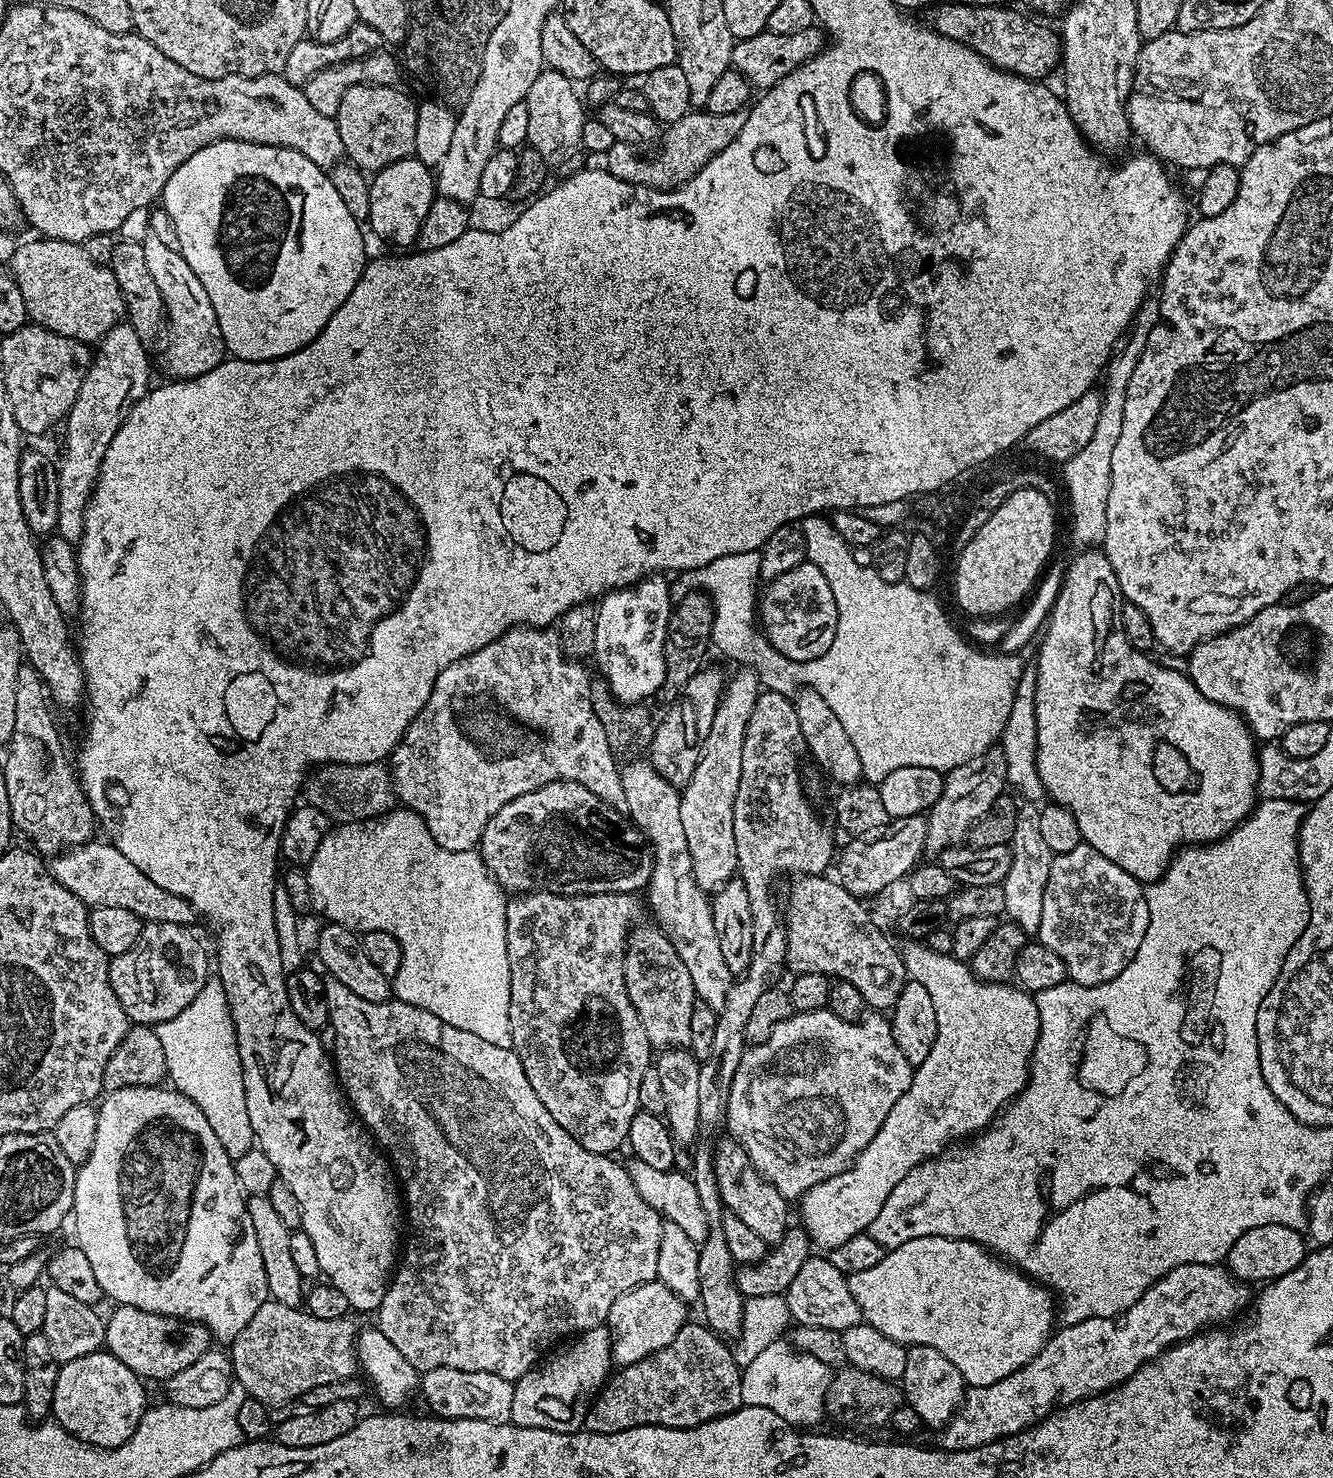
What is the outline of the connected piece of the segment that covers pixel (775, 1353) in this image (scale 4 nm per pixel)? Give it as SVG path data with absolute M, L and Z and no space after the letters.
M777 1342L767 1346L754 1362L742 1368L742 1405L762 1406L762 1410L771 1410L795 1428L812 1430L820 1419L825 1419L824 1395L828 1393L833 1375L833 1369L818 1362L818 1358Z

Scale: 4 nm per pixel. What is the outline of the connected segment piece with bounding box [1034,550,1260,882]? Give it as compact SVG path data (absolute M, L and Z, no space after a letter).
M1084 550L1065 567L1064 580L1059 594L1048 615L1046 627L1042 632L1044 641L1040 644L1040 653L1034 656L1037 666L1037 688L1034 694L1034 714L1036 715L1036 769L1042 782L1047 799L1051 803L1064 807L1074 816L1081 831L1083 843L1098 850L1099 854L1126 870L1127 874L1141 882L1156 880L1168 869L1173 856L1181 848L1189 845L1212 844L1222 839L1228 832L1234 831L1249 815L1258 803L1256 783L1258 782L1258 741L1248 729L1248 723L1239 711L1223 708L1217 700L1206 698L1194 686L1192 677L1176 668L1167 668L1159 664L1146 652L1139 652L1126 638L1122 626L1122 597L1114 566L1104 557L1103 551Z

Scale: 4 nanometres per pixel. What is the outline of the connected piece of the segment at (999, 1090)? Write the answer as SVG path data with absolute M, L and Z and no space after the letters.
M927 943L905 944L908 945L900 948L900 957L904 969L908 971L908 980L922 982L930 993L938 1014L938 1034L934 1046L930 1046L926 1062L915 1065L912 1085L906 1094L902 1094L902 1098L898 1098L898 1102L894 1102L890 1114L886 1114L886 1122L882 1122L882 1126L888 1130L898 1132L892 1152L886 1156L880 1168L894 1170L898 1176L884 1176L884 1184L832 1184L832 1178L826 1178L826 1182L818 1182L818 1186L799 1197L800 1216L804 1219L801 1220L802 1227L808 1231L813 1245L820 1247L821 1244L824 1250L842 1246L846 1238L868 1229L870 1222L878 1218L878 1210L882 1210L882 1202L886 1202L890 1190L894 1190L894 1186L898 1186L898 1182L906 1178L914 1166L939 1156L953 1141L960 1142L983 1132L1028 1084L1028 1067L1032 1064L1032 1051L1038 1044L1040 1033L1035 995L1012 982L989 984L980 981L965 961L952 954L938 954L938 950L930 950Z

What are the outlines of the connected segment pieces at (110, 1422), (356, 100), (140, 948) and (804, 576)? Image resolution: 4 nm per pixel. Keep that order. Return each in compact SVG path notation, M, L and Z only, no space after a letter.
M107 1350L86 1354L86 1358L74 1358L74 1362L61 1364L58 1382L54 1382L52 1416L55 1423L62 1425L71 1436L78 1437L82 1444L117 1448L138 1430L138 1422L149 1407L144 1387L145 1381L136 1376L130 1366L122 1366Z
M350 86L335 116L338 131L342 134L345 157L368 174L381 172L394 162L409 159L416 150L414 130L418 126L417 107L417 101L412 101L400 86Z
M170 922L145 923L142 934L126 954L118 954L108 961L110 986L122 1002L133 1025L155 1026L182 1014L210 978L210 952L200 945L191 927Z
M802 563L786 574L767 581L764 593L760 596L760 620L765 640L772 643L773 653L785 656L788 660L803 662L818 658L830 650L834 634L838 630L838 606L826 582L826 574L818 566Z

